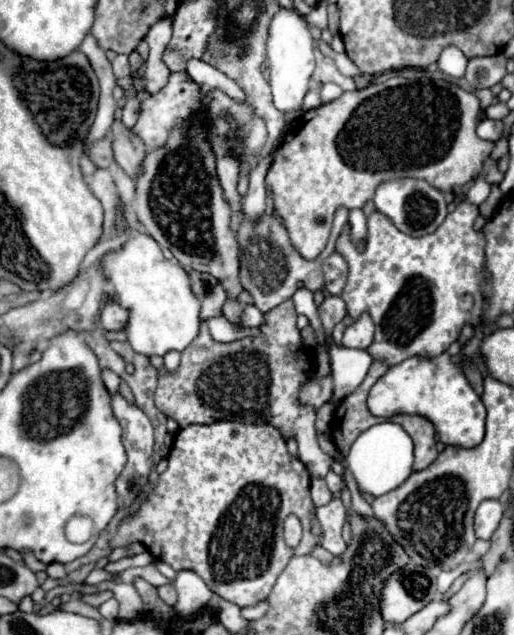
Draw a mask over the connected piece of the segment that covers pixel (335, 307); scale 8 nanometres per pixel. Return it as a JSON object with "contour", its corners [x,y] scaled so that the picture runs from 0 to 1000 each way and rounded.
{"contour":[[[632,466],[632,472],[625,476],[621,482],[621,498],[625,498],[625,507],[632,513],[632,526],[636,526],[636,535],[644,539],[644,520],[656,507],[663,507],[663,501],[671,498],[671,476],[663,472],[663,466]]]}

